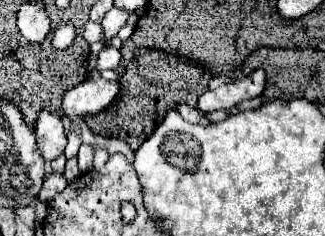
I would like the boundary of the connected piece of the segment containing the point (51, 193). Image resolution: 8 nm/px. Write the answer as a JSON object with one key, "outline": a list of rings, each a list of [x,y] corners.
{"outline":[[[50,174],[46,180],[44,180],[44,186],[42,186],[42,190],[40,190],[40,200],[44,202],[44,204],[48,204],[50,200],[54,200],[64,188],[66,188],[66,178],[62,176],[62,174]]]}

